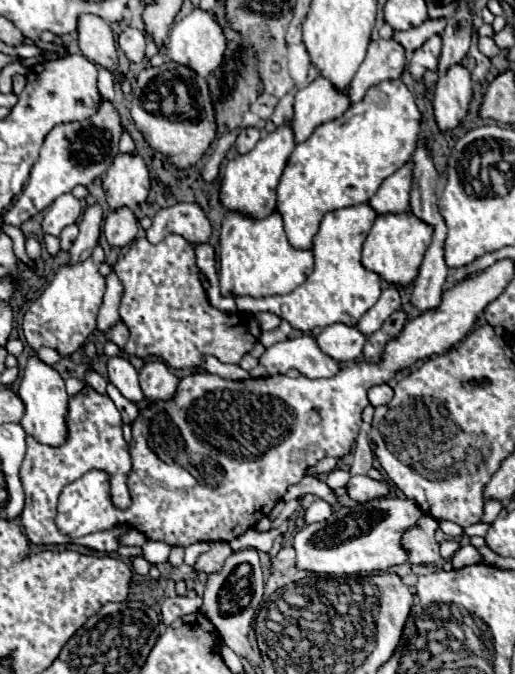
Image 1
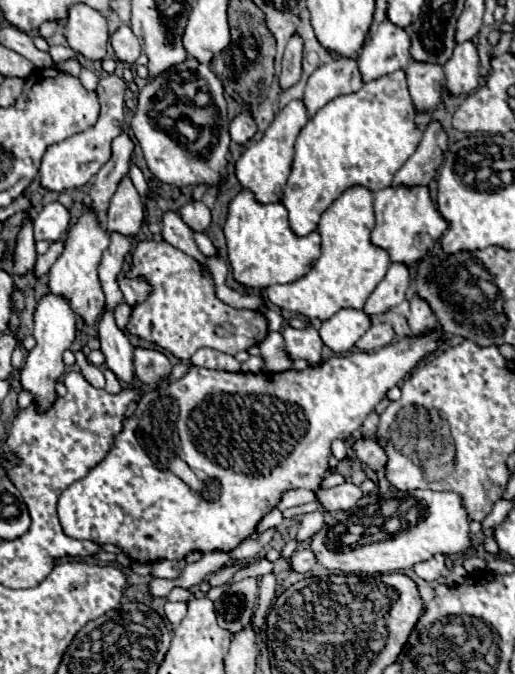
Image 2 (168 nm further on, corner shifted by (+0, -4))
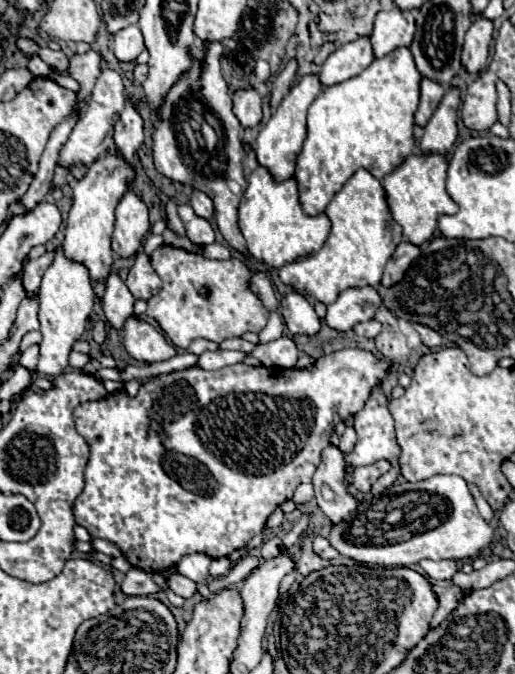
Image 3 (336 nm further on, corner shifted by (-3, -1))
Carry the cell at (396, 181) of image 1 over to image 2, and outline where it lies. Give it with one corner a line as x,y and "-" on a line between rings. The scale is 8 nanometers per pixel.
430,122
416,152
394,174
392,186
428,186
444,162
444,146
448,146
446,132
442,130
440,122

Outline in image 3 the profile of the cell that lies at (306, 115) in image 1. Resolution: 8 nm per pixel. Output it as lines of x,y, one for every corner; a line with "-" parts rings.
359,37
351,43
341,45
335,53
327,57
319,71
319,79
323,85
335,85
341,81
347,81
349,77
355,77
365,67
373,63
373,47
369,37

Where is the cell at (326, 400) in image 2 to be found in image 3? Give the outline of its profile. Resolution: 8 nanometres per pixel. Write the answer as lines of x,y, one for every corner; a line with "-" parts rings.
341,349
331,355
319,357
317,365
311,369
283,369
283,367
247,367
245,363
235,363
217,371
207,371
201,367
189,367
183,371
173,371
169,375
159,375
149,381
145,381
139,387
139,393
135,397
129,397
125,391
115,391
105,395
97,401
81,403
73,411
73,421
77,427
77,433
87,441
89,445
89,461
85,467
85,489
81,497
75,501
75,521
89,531
91,537
101,537
111,543
115,543
123,557
137,569
143,569
147,573
161,573
177,565
177,561
183,555
189,553
203,553
209,557
227,557
237,549
243,549
245,543
261,533
265,529
267,517
287,499
293,497
293,491
299,483
309,483
317,461
321,461
321,449
329,443
331,433
335,431
335,423
345,421
347,415
353,415
363,409
369,391
373,385
379,385
389,369
389,361
379,361
373,353
363,349

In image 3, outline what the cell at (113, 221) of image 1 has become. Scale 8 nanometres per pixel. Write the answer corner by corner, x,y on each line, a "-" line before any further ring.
111,273
107,277
107,289
103,295
103,311
111,327
115,327
117,331
123,329
125,319
133,315
133,303
135,299
125,287
125,283
119,279
117,273

